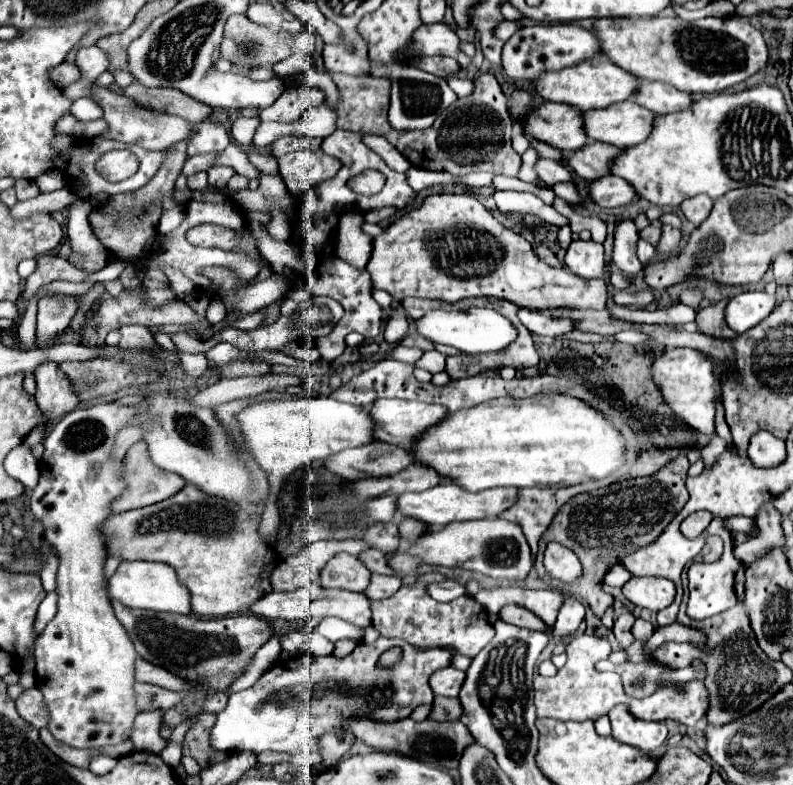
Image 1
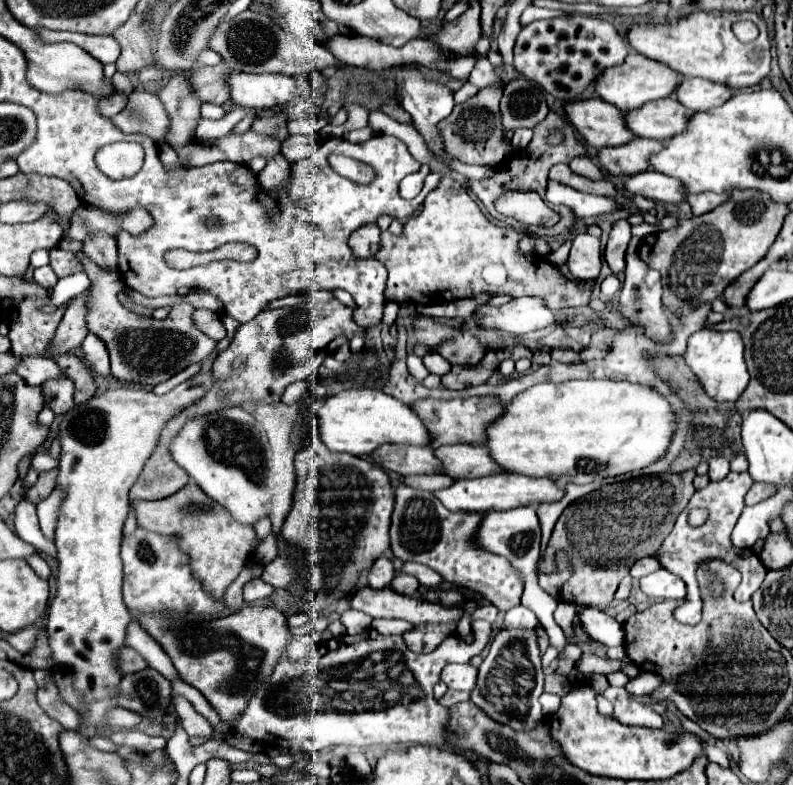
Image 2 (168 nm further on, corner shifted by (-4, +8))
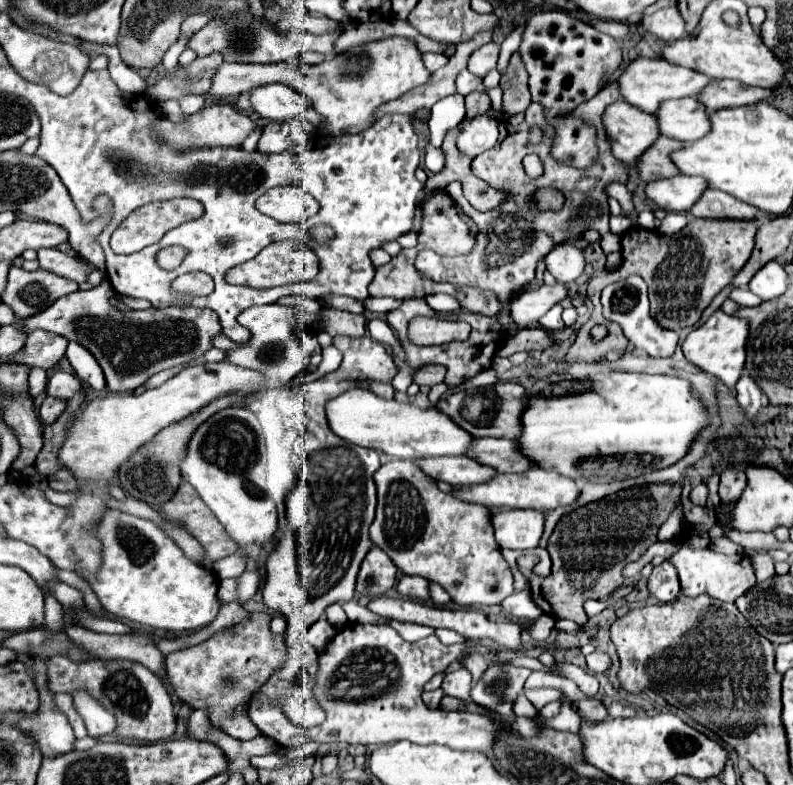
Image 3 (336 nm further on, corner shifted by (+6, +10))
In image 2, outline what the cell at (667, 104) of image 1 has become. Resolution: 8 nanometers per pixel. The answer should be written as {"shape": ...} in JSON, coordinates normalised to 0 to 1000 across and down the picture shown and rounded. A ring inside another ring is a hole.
{"shape":[[[866,99],[851,112],[851,125],[871,143],[904,138],[912,130],[917,130],[922,120],[924,120],[922,112],[887,102],[887,99]]]}

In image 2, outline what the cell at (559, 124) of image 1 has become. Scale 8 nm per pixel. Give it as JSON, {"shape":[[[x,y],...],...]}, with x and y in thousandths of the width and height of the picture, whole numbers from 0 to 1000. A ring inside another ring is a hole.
{"shape":[[[755,125],[712,130],[710,143],[733,178],[748,189],[781,186],[801,173],[791,166],[786,143]]]}

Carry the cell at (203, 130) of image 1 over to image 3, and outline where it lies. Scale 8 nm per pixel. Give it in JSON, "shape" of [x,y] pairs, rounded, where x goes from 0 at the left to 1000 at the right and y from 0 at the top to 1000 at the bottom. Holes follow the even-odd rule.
{"shape":[[[248,120],[228,122],[226,135],[228,135],[228,140],[231,140],[233,145],[246,145],[246,143],[251,143],[251,140],[259,135],[259,122],[248,122]]]}

